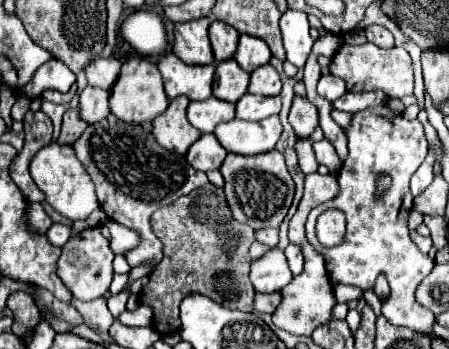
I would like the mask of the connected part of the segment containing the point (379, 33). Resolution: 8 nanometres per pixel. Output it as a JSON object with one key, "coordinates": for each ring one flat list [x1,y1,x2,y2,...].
{"coordinates":[[381,25,365,27,365,37,369,43,375,43,379,47,393,47,393,35]]}

